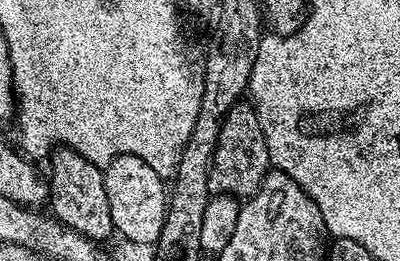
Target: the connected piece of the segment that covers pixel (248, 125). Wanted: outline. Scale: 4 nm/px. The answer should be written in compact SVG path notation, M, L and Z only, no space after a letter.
M237 103L220 124L212 166L208 172L208 192L212 195L230 195L237 199L247 199L260 190L260 185L269 172L268 148L256 110L251 104Z

